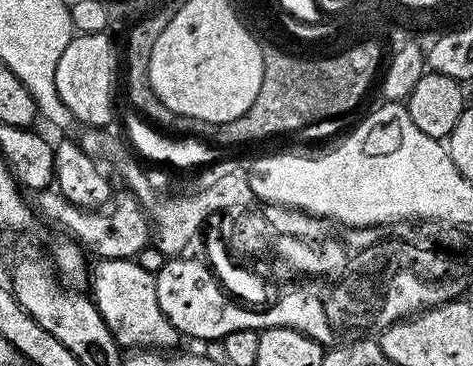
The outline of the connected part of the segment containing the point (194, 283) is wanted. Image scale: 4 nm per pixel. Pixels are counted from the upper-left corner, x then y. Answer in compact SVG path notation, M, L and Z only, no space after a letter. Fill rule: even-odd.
M173 256L165 260L162 268L155 270L158 307L162 307L166 319L170 319L170 323L174 323L174 327L185 338L197 337L203 343L216 343L230 335L230 331L286 327L302 331L310 339L328 347L328 329L324 329L324 325L316 325L316 310L309 306L294 307L290 303L281 303L268 313L244 313L244 309L236 309L236 305L228 305L228 301L220 297L220 289L212 285L212 277L204 273L204 261L195 261L188 256Z

